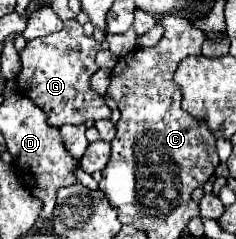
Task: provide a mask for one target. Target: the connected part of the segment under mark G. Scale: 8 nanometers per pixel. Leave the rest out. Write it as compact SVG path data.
M76 20L64 22L64 28L56 34L30 40L20 52L22 70L16 76L18 92L36 102L48 116L48 124L60 128L64 124L84 124L86 120L110 118L102 94L92 90L90 78L98 70L94 56L100 50L100 42L86 36Z

